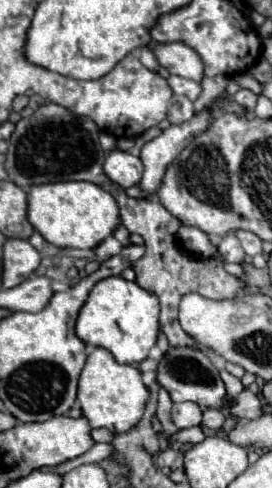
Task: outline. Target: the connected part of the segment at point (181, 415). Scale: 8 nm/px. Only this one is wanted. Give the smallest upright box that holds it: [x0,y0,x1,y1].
[171,402,203,430]

